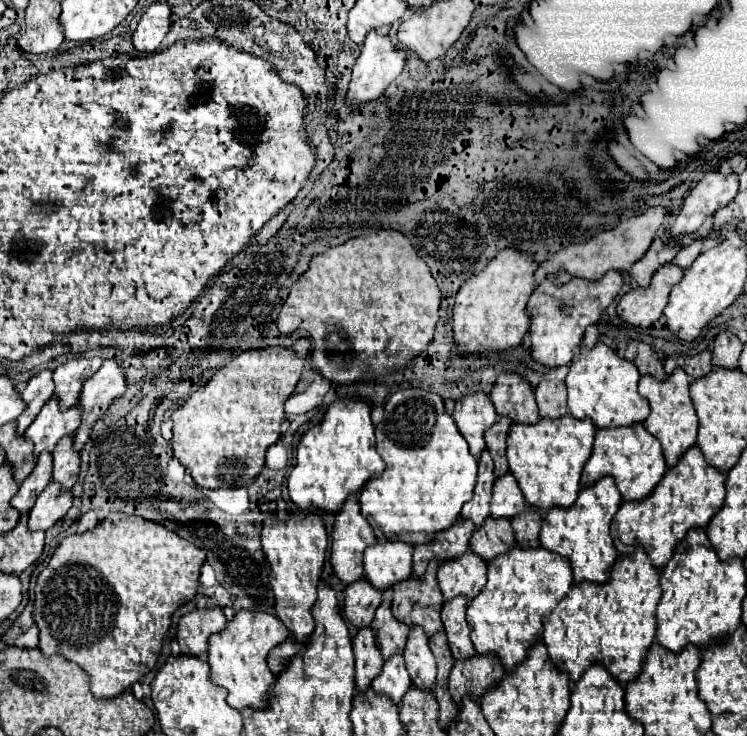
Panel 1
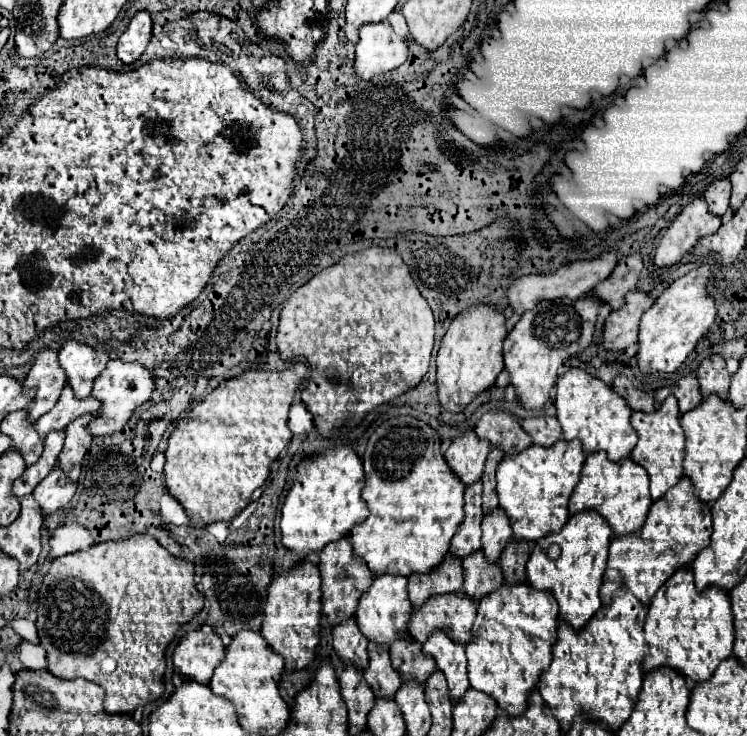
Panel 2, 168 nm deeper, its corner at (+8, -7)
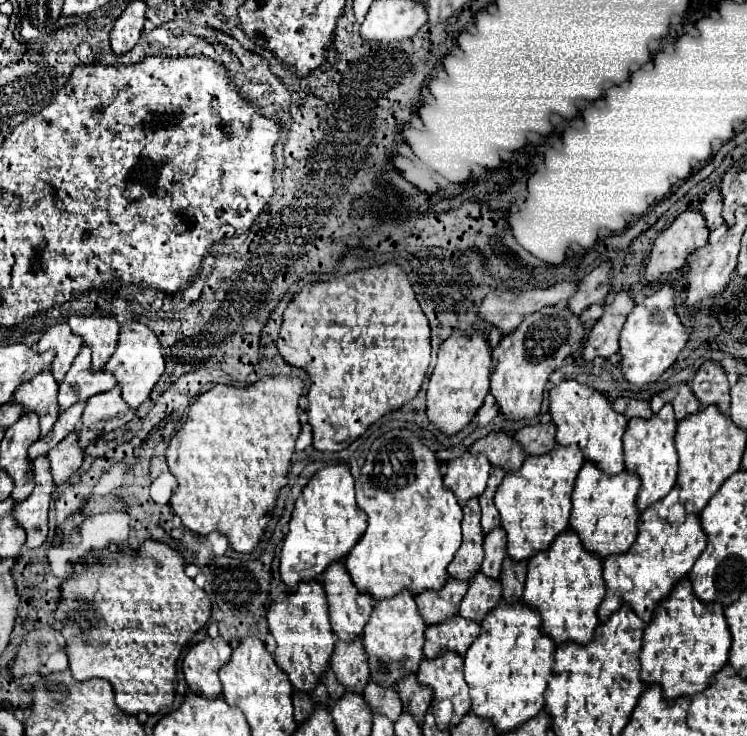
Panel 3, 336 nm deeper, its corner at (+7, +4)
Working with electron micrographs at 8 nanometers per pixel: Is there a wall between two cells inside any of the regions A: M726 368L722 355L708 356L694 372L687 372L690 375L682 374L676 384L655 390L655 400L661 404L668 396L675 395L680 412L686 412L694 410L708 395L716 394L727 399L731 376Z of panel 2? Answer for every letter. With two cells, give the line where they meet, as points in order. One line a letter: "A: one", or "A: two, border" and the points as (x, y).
A: two, border (693, 372), (697, 378), (702, 398)

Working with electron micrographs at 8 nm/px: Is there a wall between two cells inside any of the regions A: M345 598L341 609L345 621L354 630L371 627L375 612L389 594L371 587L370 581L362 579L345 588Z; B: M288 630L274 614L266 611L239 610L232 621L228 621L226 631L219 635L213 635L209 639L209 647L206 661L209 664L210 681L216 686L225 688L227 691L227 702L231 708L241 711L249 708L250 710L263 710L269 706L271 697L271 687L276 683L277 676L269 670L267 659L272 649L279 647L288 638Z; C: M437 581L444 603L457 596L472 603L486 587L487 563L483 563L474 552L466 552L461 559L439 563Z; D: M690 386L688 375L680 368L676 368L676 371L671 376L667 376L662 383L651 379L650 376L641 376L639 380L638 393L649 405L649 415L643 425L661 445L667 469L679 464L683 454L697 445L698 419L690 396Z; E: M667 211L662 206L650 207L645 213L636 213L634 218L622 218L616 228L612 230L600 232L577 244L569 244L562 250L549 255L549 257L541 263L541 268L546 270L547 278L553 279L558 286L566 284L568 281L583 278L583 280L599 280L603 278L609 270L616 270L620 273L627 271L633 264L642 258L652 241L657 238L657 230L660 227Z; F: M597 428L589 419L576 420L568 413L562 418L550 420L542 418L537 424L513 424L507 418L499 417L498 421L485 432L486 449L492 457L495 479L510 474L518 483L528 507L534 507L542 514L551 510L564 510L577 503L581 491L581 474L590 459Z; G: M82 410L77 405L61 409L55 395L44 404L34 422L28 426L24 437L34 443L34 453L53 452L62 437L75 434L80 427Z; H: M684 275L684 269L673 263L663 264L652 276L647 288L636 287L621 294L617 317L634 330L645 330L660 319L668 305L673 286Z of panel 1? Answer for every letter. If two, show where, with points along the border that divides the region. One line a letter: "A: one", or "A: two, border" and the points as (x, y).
A: one
B: one
C: one
D: one
E: one
F: two, border (511, 423), (505, 447), (506, 464), (509, 473)
G: one
H: one

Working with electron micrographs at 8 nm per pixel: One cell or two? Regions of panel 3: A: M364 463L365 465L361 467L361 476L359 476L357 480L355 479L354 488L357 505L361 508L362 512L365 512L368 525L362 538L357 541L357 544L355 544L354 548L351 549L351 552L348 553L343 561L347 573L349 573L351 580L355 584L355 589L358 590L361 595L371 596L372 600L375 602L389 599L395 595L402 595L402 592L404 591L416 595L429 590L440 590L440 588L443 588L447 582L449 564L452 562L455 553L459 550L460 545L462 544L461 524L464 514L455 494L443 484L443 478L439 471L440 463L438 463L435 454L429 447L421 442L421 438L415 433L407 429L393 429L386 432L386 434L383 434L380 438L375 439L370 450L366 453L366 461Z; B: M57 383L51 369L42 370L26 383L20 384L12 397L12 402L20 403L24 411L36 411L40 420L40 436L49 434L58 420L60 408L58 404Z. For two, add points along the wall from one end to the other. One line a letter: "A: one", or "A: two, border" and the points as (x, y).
A: one
B: one

